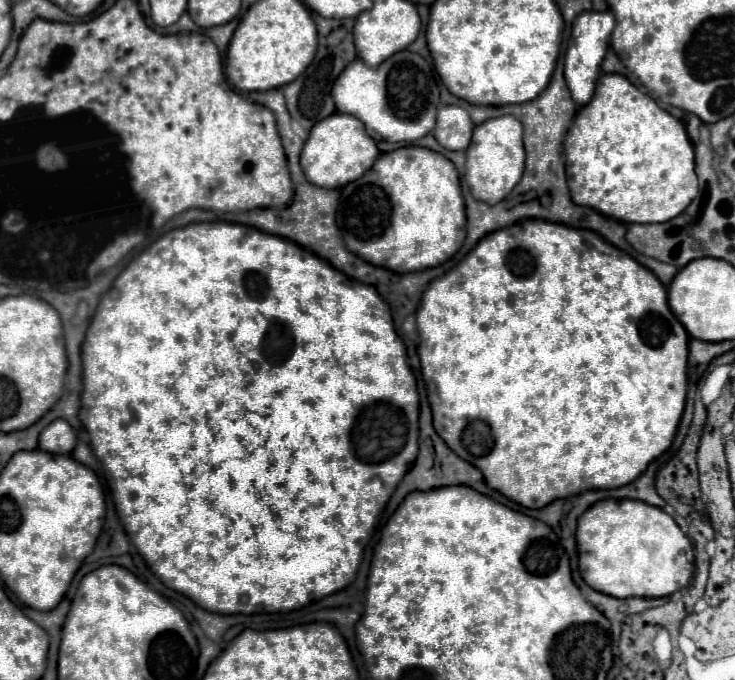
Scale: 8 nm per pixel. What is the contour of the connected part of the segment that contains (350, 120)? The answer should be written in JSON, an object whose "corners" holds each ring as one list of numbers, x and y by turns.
{"corners":[[332,113,332,117,318,121,310,129,300,155,300,165,310,183,326,189,338,189,348,181,356,181,356,177,362,177,374,165,378,155,380,151,372,137,368,137,360,119,344,113]]}

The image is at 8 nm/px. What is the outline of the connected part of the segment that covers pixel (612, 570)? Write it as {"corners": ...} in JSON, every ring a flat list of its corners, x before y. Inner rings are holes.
{"corners":[[602,499,594,503,578,519,578,569,582,579,596,591,626,599,626,597,668,597,686,587,694,575,694,547,680,531,676,521,660,507,636,499]]}

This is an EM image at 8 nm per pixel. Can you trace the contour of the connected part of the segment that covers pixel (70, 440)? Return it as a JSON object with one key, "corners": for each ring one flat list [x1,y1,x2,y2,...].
{"corners":[[64,419,52,421,52,423,40,433,40,439,38,439,38,447,40,447,42,451,48,451,48,453,68,455,68,453,72,453,74,445,76,445,76,435,74,435,70,423,64,421]]}

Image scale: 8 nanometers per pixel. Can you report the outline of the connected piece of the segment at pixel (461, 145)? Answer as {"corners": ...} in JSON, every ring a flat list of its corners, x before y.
{"corners":[[444,105,438,111,434,137,436,141,450,151,464,151,468,147,468,141,472,139,474,123,466,109,458,105]]}

